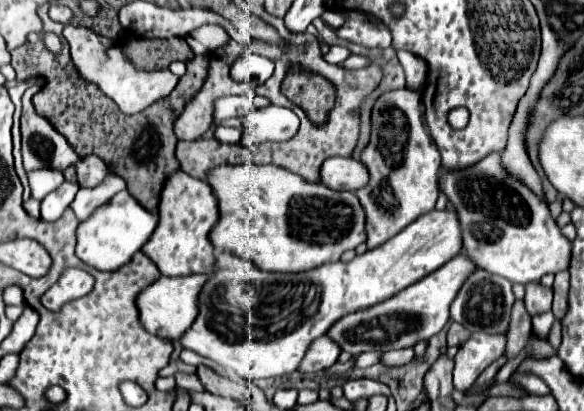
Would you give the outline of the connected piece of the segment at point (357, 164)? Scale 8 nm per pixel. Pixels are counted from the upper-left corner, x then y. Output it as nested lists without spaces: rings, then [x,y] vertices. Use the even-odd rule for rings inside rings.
[[[329,158],[321,170],[321,182],[333,190],[357,192],[367,186],[369,170],[361,160]]]

